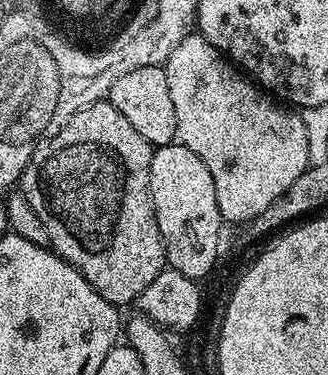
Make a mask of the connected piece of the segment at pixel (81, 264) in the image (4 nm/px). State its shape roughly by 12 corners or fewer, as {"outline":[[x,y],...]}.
{"outline":[[108,99],[19,182],[49,245],[118,307],[167,265],[154,146]]}

